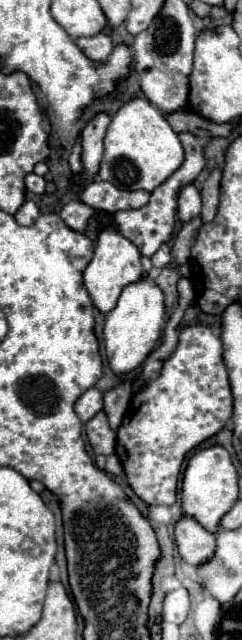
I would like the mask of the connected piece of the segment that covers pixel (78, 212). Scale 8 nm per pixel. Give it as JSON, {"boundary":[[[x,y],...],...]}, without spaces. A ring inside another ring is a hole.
{"boundary":[[[72,201],[68,205],[64,205],[64,209],[60,211],[60,217],[62,221],[74,229],[74,231],[84,231],[86,229],[86,223],[88,223],[88,217],[94,213],[92,207],[80,203],[80,201]]]}

